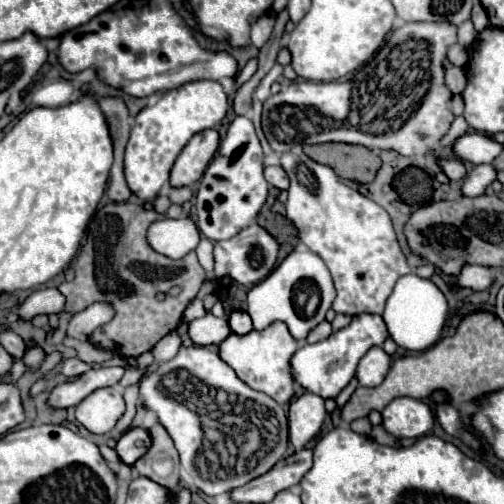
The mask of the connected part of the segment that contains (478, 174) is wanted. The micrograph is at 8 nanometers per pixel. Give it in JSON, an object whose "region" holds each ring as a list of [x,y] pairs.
{"region":[[[491,164],[475,166],[469,176],[463,182],[463,196],[479,196],[485,192],[485,188],[497,178],[497,172]]]}

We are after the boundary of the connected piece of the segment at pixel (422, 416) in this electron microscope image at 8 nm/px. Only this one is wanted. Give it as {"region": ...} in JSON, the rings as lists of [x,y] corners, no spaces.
{"region":[[[395,398],[383,412],[383,426],[395,438],[419,438],[435,424],[435,412],[423,400]]]}

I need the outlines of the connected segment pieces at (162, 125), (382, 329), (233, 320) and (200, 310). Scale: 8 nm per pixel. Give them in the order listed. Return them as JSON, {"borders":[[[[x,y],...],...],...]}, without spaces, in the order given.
{"borders":[[[[197,80],[187,82],[171,92],[167,92],[155,106],[143,108],[135,116],[135,126],[125,150],[125,180],[129,190],[145,200],[153,202],[161,186],[169,180],[169,170],[183,150],[183,146],[197,132],[217,128],[225,118],[229,108],[229,98],[223,92],[223,86],[215,80]]],[[[357,314],[349,326],[333,332],[329,338],[317,342],[317,344],[303,344],[291,360],[293,378],[297,380],[297,384],[301,384],[309,392],[313,392],[325,400],[337,398],[337,394],[355,376],[355,368],[357,368],[359,360],[365,356],[365,352],[373,346],[383,346],[383,342],[387,338],[389,338],[389,332],[379,314]]],[[[233,310],[233,312],[229,314],[227,322],[229,322],[231,330],[233,330],[233,332],[237,332],[237,334],[247,334],[247,332],[251,332],[251,330],[253,330],[253,324],[251,324],[249,314],[247,314],[247,312],[243,312],[243,310]]],[[[195,298],[195,300],[187,306],[185,316],[183,316],[183,322],[191,322],[191,320],[201,318],[201,316],[205,316],[205,314],[207,314],[207,310],[205,310],[205,306],[203,306],[203,300],[201,300],[201,298]]]]}

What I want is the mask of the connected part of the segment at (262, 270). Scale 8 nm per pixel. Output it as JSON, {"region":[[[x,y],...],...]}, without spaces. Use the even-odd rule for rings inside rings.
{"region":[[[251,224],[237,236],[215,242],[215,276],[231,276],[243,286],[253,286],[269,276],[277,260],[277,250],[279,244],[267,230],[259,224]],[[257,244],[263,254],[263,262],[259,268],[253,268],[249,264],[249,254]]]}

